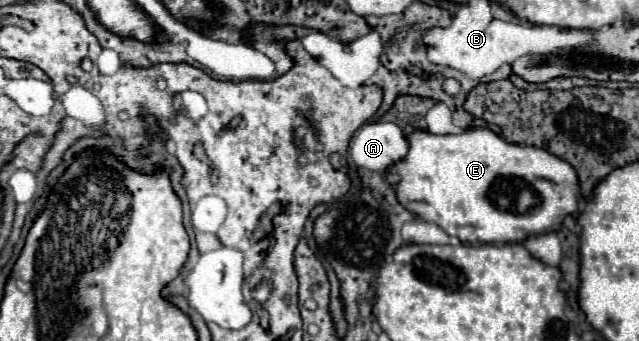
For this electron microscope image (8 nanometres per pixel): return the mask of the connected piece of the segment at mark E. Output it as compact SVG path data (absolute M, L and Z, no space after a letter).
M468 127L458 135L434 135L428 131L414 131L406 135L408 139L408 153L406 157L402 157L398 163L392 163L386 167L388 173L398 175L398 183L396 183L396 199L398 203L416 213L422 221L430 221L434 225L438 225L444 233L448 233L450 237L458 237L460 241L480 241L480 243L518 243L524 241L528 235L532 233L546 233L546 231L556 231L562 223L562 219L570 213L576 211L576 203L580 197L580 187L578 187L578 177L574 175L574 169L570 167L570 163L562 163L562 159L558 159L556 155L550 155L544 149L536 149L530 145L514 145L514 143L506 143L502 137L498 137L494 131L490 129L482 129L482 127Z

